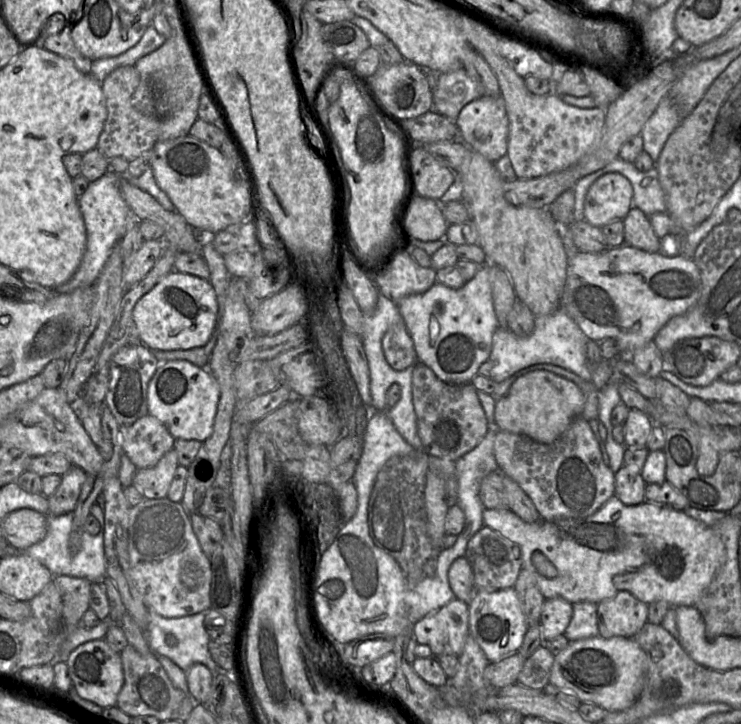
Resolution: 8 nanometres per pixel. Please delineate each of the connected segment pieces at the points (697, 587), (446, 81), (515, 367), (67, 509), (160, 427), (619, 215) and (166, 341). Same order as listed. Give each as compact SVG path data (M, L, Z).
M615 494L611 496L594 514L585 518L561 518L547 521L539 520L528 523L518 517L510 508L483 510L483 523L485 526L498 531L508 540L517 544L520 548L522 568L528 570L545 599L560 597L570 603L590 601L598 604L602 600L614 596L619 591L628 591L637 599L646 604L655 601L666 601L671 607L695 606L703 590L711 583L717 570L724 561L725 547L712 526L688 516L684 511L677 510L667 504L660 502L650 502L645 500L638 505L625 505Z
M464 68L439 74L432 91L432 110L456 121L460 111L470 102L487 95L468 76Z
M563 308L545 316L534 318L534 331L527 337L518 337L507 327L498 327L492 340L489 360L492 362L490 378L501 383L515 373L535 364L553 364L567 369L585 381L592 382L587 367L585 344L589 338Z
M73 466L62 476L61 484L48 497L49 512L52 515L73 513L87 474L79 467Z
M151 415L129 426L120 426L120 435L123 454L137 469L155 466L176 441L166 426Z
M610 172L599 177L588 189L584 202L584 219L593 226L605 225L623 220L633 205L633 188L623 175Z
M172 271L137 301L132 316L145 345L171 351L204 346L216 326L217 312L216 294L208 280Z

